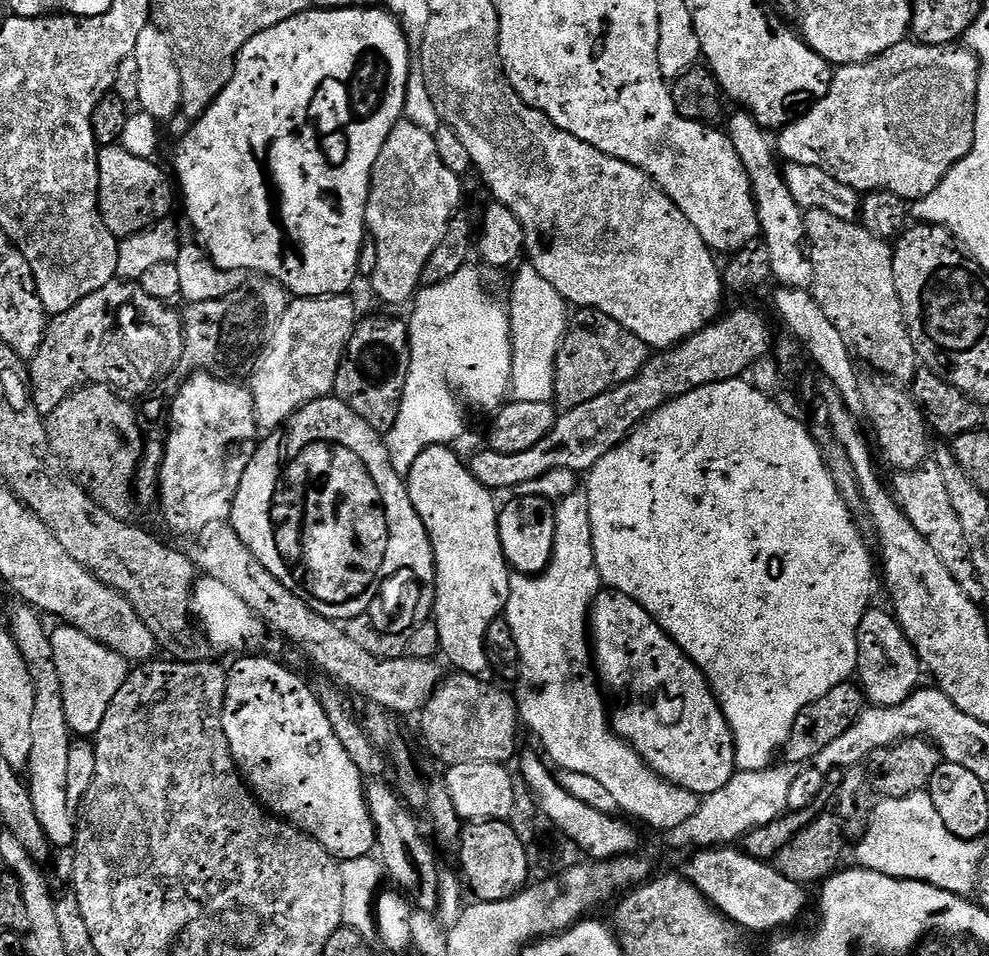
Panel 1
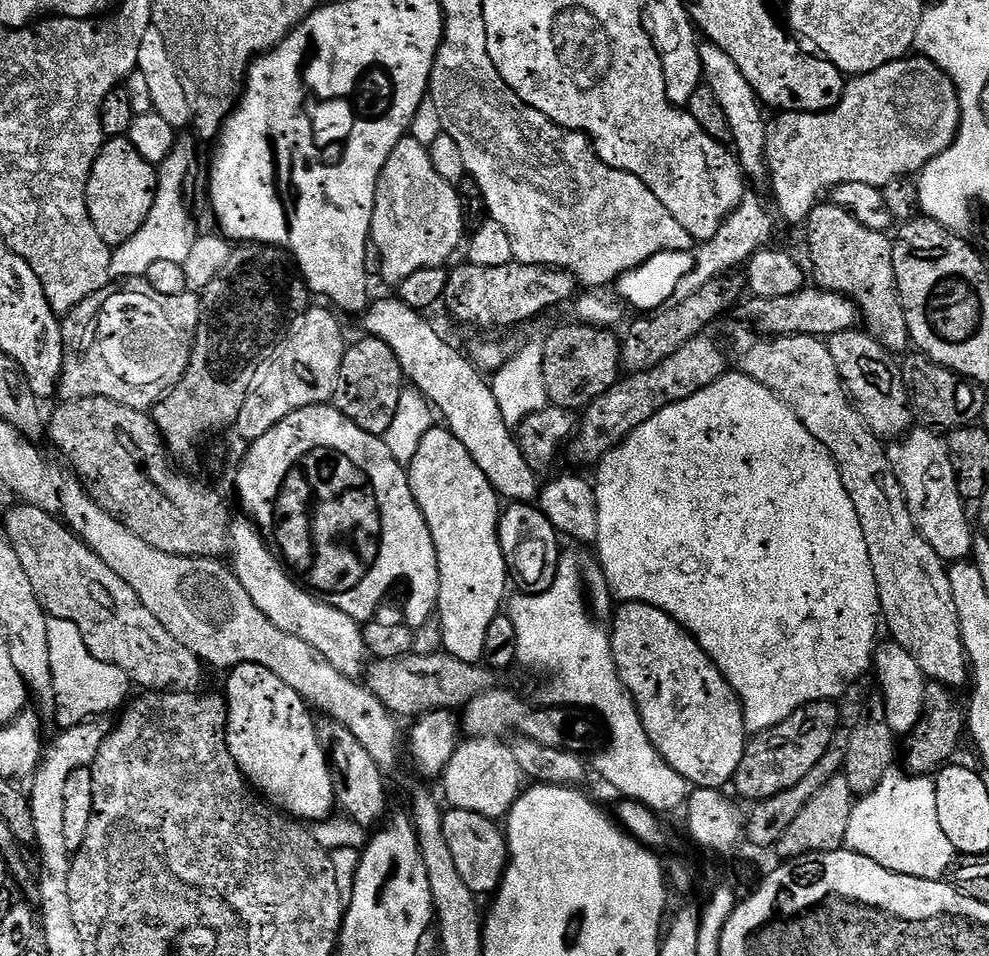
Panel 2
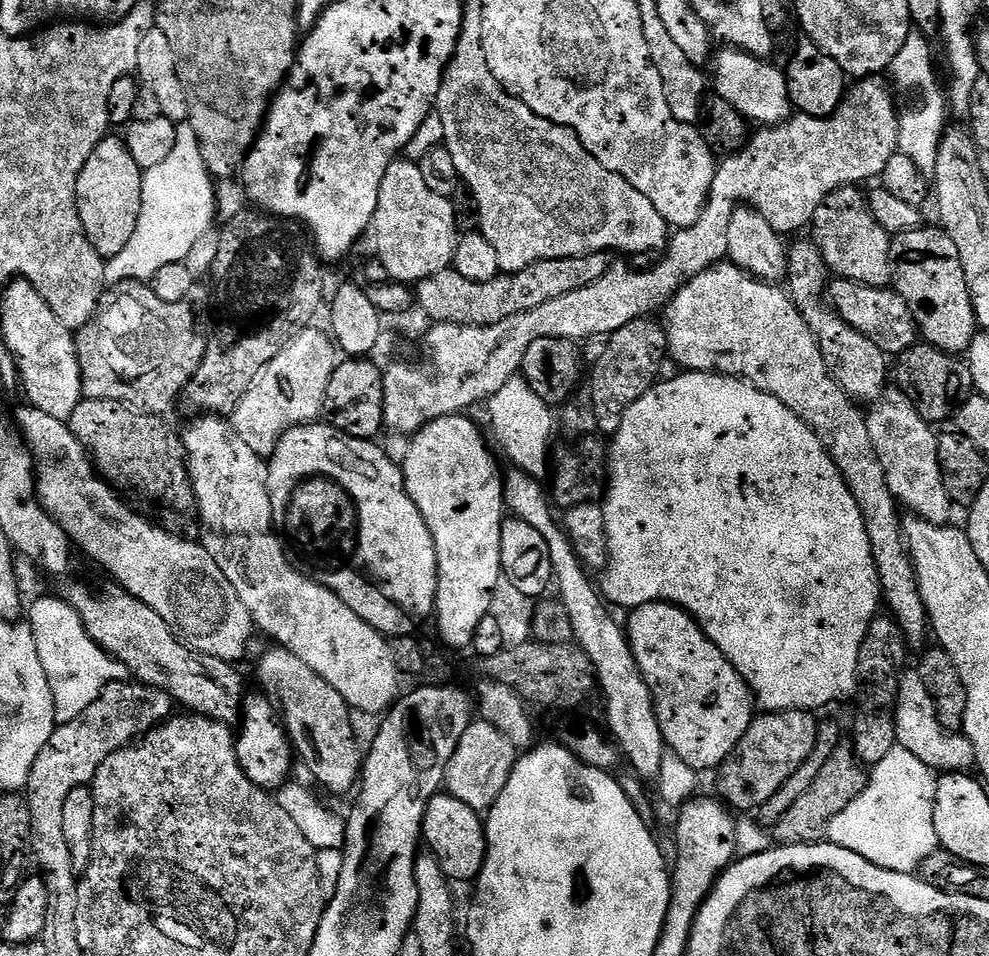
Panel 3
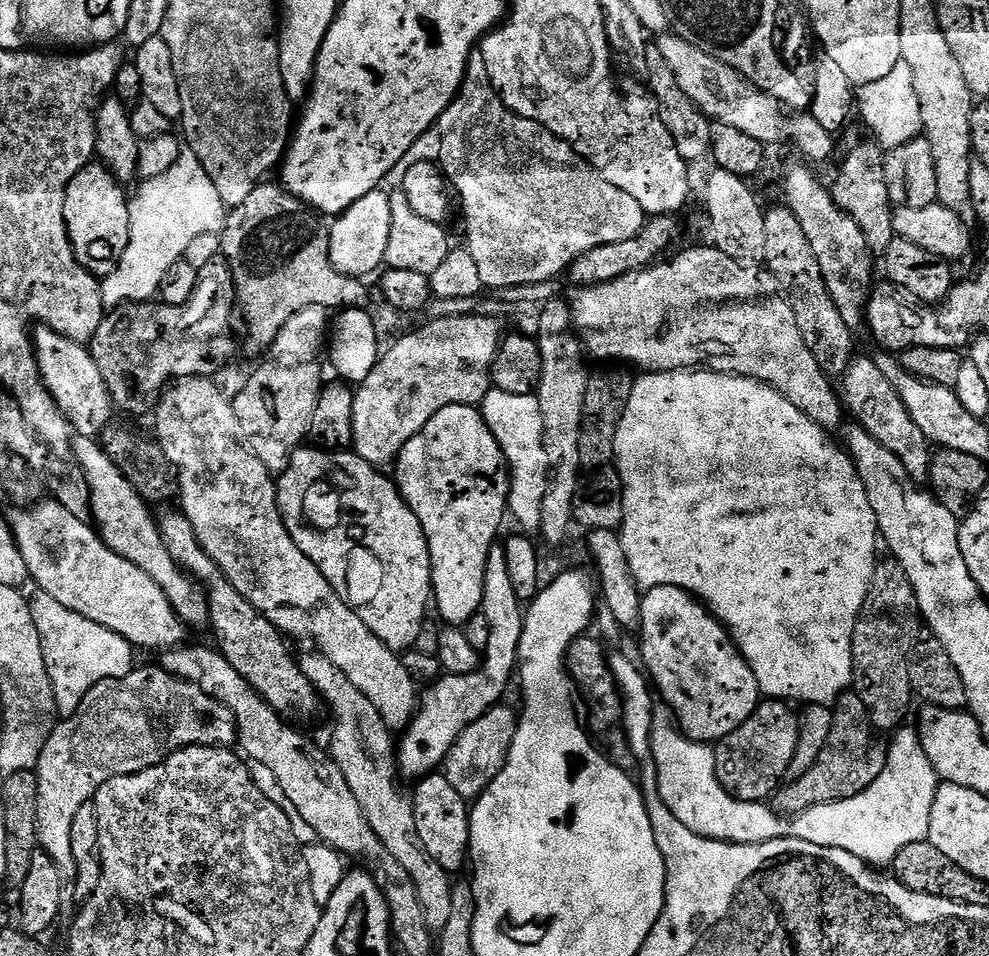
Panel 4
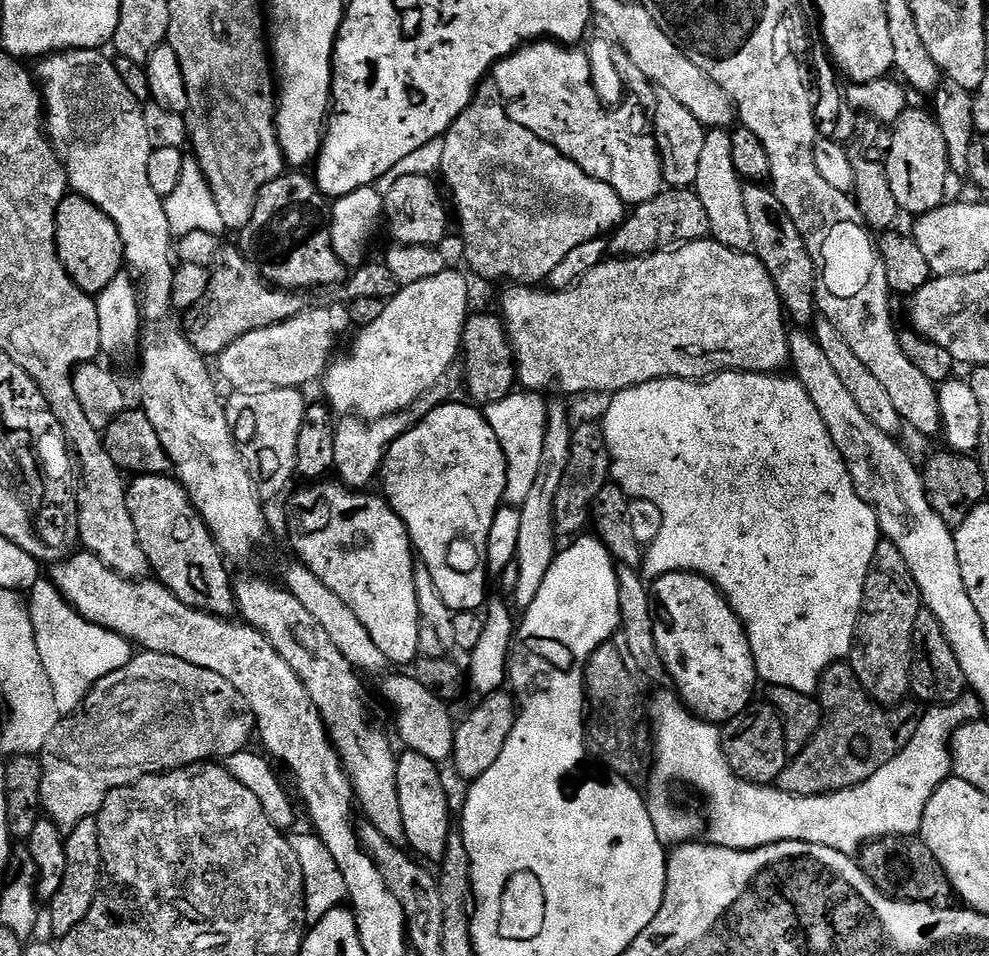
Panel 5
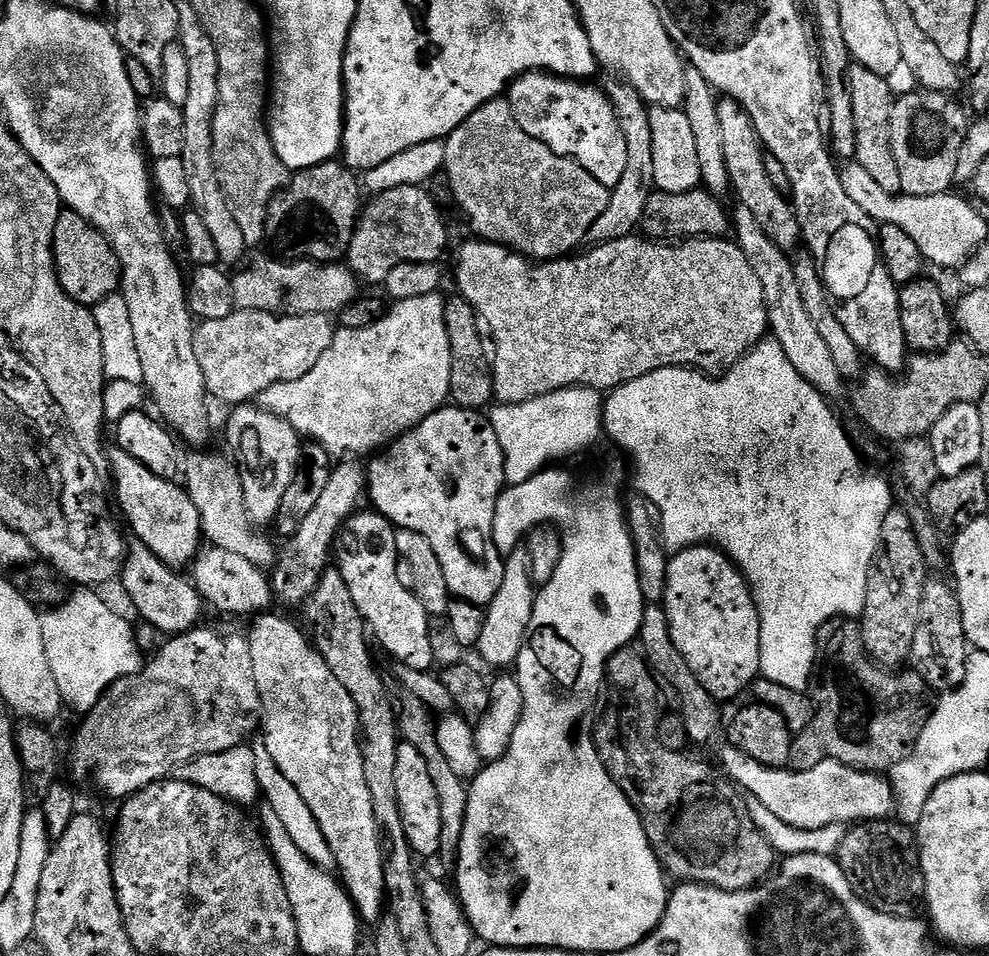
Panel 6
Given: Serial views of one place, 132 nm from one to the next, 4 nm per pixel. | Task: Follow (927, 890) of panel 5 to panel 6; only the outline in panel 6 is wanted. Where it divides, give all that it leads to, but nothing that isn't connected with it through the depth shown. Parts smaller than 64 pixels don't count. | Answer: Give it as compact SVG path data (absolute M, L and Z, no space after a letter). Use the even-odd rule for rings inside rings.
M895 819L869 820L849 827L844 837L839 837L834 859L840 863L842 874L850 882L850 886L874 910L891 916L907 917L908 912L917 903L921 903L924 894L924 875L920 869L920 849L916 847L916 833L904 824L895 824Z

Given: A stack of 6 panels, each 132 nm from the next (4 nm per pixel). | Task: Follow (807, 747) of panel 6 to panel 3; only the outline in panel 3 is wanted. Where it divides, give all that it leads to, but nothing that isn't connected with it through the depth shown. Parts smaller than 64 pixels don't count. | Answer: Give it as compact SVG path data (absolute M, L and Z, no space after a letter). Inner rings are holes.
M851 746L836 748L834 754L830 754L826 766L822 766L822 774L814 778L810 790L806 790L806 794L802 794L802 798L798 798L798 802L794 802L794 806L790 806L790 810L786 810L782 818L778 818L774 829L775 843L783 846L785 844L814 844L823 841L832 819L842 814L842 810L846 810L846 806L850 806L850 802L854 802L854 798L862 794L869 779L869 769L856 759L856 752Z

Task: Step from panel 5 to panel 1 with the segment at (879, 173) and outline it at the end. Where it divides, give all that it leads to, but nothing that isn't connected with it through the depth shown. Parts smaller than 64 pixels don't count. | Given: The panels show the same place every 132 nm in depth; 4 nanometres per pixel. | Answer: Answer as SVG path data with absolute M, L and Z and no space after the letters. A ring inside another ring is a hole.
M809 208L804 212L804 230L806 233L806 244L810 249L812 265L814 266L814 278L810 285L810 291L816 297L818 306L822 306L822 310L826 314L826 318L830 318L830 322L834 322L834 326L838 330L838 334L842 334L842 342L846 342L846 346L851 348L852 355L857 361L865 360L869 369L875 370L884 376L890 376L897 382L911 382L918 371L918 357L916 347L908 333L908 327L904 321L904 307L898 298L898 286L894 286L894 262L892 261L893 245L887 240L880 239L879 236L870 234L870 230L866 230L863 224L853 222L851 220L843 220L842 218L834 218L834 214L826 214L826 210L818 210L817 208Z

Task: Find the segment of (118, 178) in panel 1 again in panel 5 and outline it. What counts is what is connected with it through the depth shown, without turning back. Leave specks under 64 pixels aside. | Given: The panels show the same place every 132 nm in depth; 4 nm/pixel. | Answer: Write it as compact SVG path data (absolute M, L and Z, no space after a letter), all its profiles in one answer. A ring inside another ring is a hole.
M69 194L58 206L56 249L66 274L70 274L75 284L93 298L106 290L106 286L110 286L110 282L121 276L126 268L124 243L118 234L118 226L84 196Z

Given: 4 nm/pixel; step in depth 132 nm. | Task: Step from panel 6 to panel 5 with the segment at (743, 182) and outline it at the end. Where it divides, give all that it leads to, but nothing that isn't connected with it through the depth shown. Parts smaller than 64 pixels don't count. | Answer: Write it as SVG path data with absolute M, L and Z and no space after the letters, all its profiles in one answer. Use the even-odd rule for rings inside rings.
M745 183L742 202L746 202L746 215L750 217L751 251L772 275L780 301L784 303L785 313L800 323L797 325L811 325L814 320L814 297L818 287L818 265L812 260L802 234L798 234L794 218L786 214L786 206L782 206L771 187L764 184Z

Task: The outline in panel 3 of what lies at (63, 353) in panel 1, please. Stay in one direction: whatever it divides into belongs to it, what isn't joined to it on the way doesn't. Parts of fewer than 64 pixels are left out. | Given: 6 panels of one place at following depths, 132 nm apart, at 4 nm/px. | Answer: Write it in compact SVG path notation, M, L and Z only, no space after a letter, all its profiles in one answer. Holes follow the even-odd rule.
M127 280L121 284L113 284L105 291L103 303L97 308L92 315L92 321L86 327L79 329L75 333L76 338L76 353L78 354L78 362L80 363L80 373L82 374L82 390L85 397L89 400L109 400L110 402L118 402L119 404L126 404L129 408L144 413L145 416L159 416L163 417L164 412L168 412L172 408L172 403L175 400L181 399L184 388L190 382L190 378L194 378L194 374L198 370L198 366L202 366L202 358L206 354L206 346L208 345L208 338L206 332L206 320L204 324L204 300L206 304L206 296L200 293L200 290L194 290L182 302L162 302L162 298L158 298L158 294L154 294L154 290L147 283L139 280ZM140 308L148 312L148 316L154 316L156 328L154 330L140 330Z

